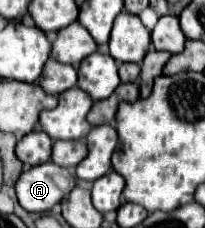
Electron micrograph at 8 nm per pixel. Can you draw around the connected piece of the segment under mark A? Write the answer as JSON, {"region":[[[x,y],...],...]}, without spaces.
{"region":[[[44,162],[22,172],[16,182],[18,202],[28,212],[50,212],[74,188],[76,178],[70,170],[54,162]]]}

